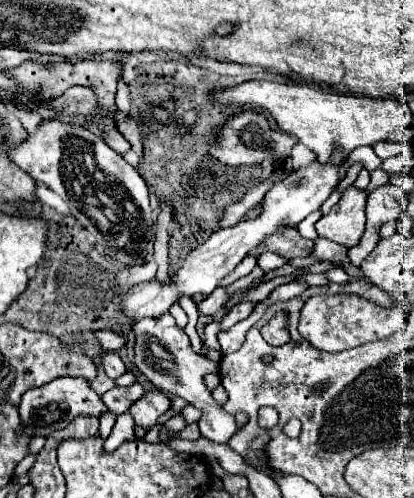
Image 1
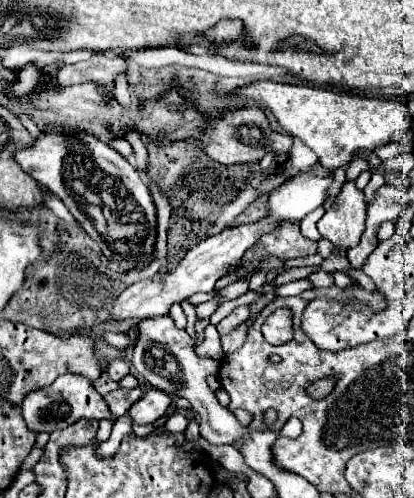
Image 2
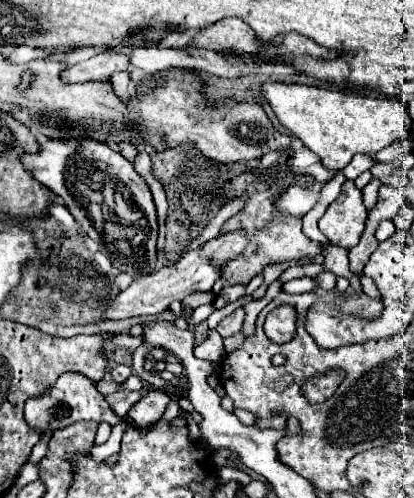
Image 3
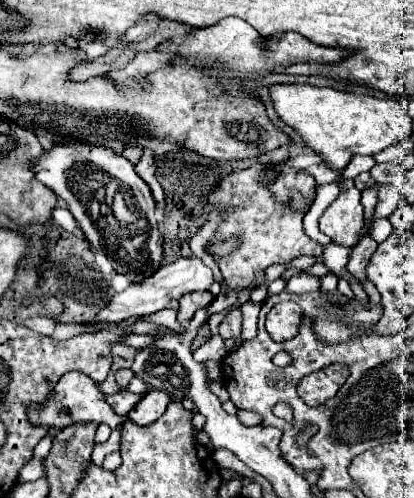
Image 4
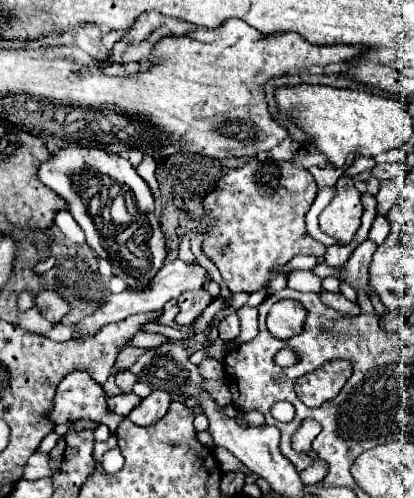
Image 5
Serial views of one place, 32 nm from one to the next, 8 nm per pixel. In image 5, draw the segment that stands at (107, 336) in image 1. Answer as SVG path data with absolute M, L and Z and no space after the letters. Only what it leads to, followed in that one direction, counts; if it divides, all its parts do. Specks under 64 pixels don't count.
M140 332L140 336L136 336L136 340L132 342L138 348L156 348L160 344L166 344L168 338L164 334L150 334L150 332Z

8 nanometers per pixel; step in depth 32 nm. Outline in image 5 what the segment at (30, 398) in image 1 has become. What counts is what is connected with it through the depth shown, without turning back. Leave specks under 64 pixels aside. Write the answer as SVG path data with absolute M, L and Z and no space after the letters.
M72 372L62 380L54 396L54 408L48 414L48 420L54 424L76 422L80 418L106 424L110 434L114 434L122 422L120 416L108 412L106 392L88 372Z

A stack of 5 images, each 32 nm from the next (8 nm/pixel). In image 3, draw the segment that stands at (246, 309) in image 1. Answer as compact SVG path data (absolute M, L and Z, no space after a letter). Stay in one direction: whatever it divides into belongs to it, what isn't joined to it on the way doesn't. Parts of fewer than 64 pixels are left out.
M236 308L230 316L226 316L220 324L218 324L218 334L228 338L228 336L234 336L242 330L242 322L244 322L244 310L242 308Z

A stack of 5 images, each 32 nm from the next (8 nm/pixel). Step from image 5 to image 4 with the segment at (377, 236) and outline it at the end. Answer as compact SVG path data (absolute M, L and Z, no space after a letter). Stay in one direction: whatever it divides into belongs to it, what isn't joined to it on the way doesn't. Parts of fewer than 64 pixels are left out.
M378 218L378 220L374 222L374 226L372 226L372 236L374 236L374 240L376 240L378 244L384 242L384 240L390 236L390 232L392 232L392 224L390 224L388 218Z

